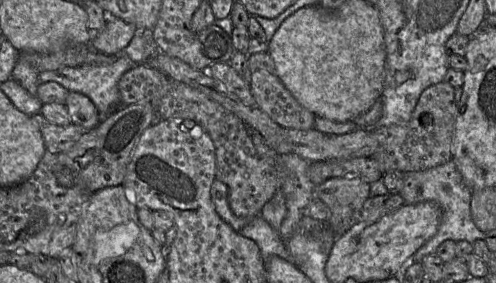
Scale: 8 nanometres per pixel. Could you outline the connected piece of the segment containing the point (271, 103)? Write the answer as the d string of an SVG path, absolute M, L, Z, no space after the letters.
M268 51L250 54L247 60L251 71L251 92L256 105L273 121L286 129L313 129L316 115L303 107L286 89L277 76L274 61Z

